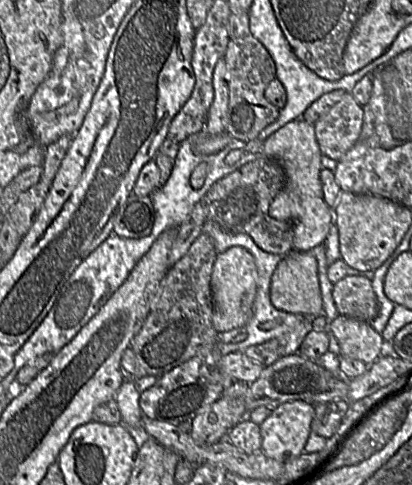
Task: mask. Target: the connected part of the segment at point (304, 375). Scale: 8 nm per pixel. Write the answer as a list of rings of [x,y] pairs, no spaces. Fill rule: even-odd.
[[[295,353],[281,357],[263,369],[259,378],[250,384],[245,401],[246,408],[250,412],[259,406],[264,406],[272,411],[277,406],[291,401],[303,401],[314,405],[319,402],[329,402],[334,398],[342,398],[348,402],[350,380],[342,373],[331,373],[315,362]]]

